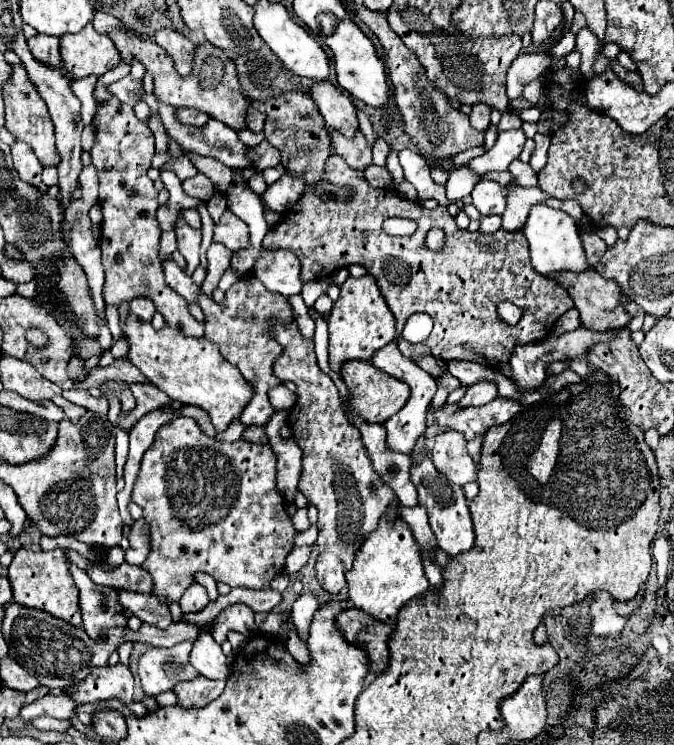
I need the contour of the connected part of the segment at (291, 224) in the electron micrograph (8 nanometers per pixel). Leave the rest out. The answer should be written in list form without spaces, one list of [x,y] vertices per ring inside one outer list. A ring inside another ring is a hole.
[[[331,154],[325,164],[323,178],[331,184],[339,184],[345,188],[355,190],[355,198],[351,202],[323,202],[319,196],[315,196],[313,188],[307,188],[303,196],[287,210],[287,218],[283,218],[277,228],[271,228],[267,236],[263,238],[263,248],[267,250],[291,250],[299,262],[301,262],[301,282],[317,280],[317,278],[329,278],[335,270],[347,268],[349,264],[361,264],[367,274],[371,274],[377,280],[377,286],[389,304],[391,312],[397,318],[397,330],[401,334],[407,318],[415,312],[425,312],[435,320],[433,332],[427,340],[419,344],[409,344],[399,338],[399,350],[407,358],[417,358],[421,354],[431,354],[441,360],[473,360],[483,366],[495,368],[501,362],[507,362],[511,358],[511,352],[515,344],[531,344],[537,340],[543,340],[551,328],[553,322],[573,308],[573,300],[569,298],[567,290],[563,290],[557,282],[541,276],[531,268],[529,252],[527,252],[527,240],[521,232],[507,232],[499,230],[495,234],[481,234],[481,232],[469,232],[459,230],[455,224],[455,218],[447,212],[445,206],[437,206],[435,212],[423,208],[415,200],[407,200],[399,196],[395,190],[389,188],[373,188],[363,178],[363,172],[355,172],[339,154]],[[387,218],[405,218],[417,222],[417,230],[413,236],[389,236],[383,232],[383,222]],[[429,228],[441,228],[445,232],[445,246],[439,252],[431,252],[425,248],[423,238],[429,232]],[[509,300],[517,304],[523,310],[521,320],[517,326],[505,324],[497,316],[497,304]]]

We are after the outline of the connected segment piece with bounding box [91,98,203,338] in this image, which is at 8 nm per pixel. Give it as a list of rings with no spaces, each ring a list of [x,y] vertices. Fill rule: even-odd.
[[[111,98],[97,108],[95,114],[95,144],[91,150],[93,166],[99,172],[99,204],[103,210],[103,266],[105,266],[105,288],[103,298],[107,304],[119,306],[123,300],[137,296],[151,298],[157,312],[163,314],[165,322],[173,328],[183,330],[185,336],[203,336],[203,326],[189,314],[187,302],[173,292],[161,270],[159,262],[159,240],[161,226],[157,222],[157,190],[147,178],[151,158],[155,154],[153,132],[145,122],[137,120],[133,108]]]

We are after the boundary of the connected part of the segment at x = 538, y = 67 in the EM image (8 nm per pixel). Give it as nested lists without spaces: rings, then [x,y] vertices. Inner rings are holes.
[[[547,52],[517,56],[507,72],[507,96],[509,96],[509,100],[521,98],[525,84],[531,80],[539,80],[541,72],[547,70],[549,66],[551,66],[551,56]]]

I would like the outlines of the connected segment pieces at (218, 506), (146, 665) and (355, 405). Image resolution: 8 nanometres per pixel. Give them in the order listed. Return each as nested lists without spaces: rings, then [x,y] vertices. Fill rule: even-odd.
[[[177,416],[163,424],[141,460],[141,470],[133,486],[133,502],[143,508],[143,518],[151,526],[151,554],[141,564],[153,576],[153,594],[163,602],[179,600],[193,584],[191,572],[207,572],[229,586],[263,588],[283,572],[285,558],[297,534],[285,510],[285,500],[275,486],[277,458],[271,444],[219,442],[209,438],[193,418]]]
[[[191,642],[171,648],[149,648],[139,658],[139,678],[147,696],[173,690],[177,682],[193,680],[199,672],[189,664]]]
[[[363,360],[345,362],[341,366],[341,378],[349,388],[349,398],[345,400],[345,408],[349,412],[355,412],[355,416],[373,424],[383,424],[385,420],[389,420],[393,414],[397,414],[403,408],[403,404],[409,398],[409,386],[405,382],[399,382],[393,376],[379,372],[375,366]]]

